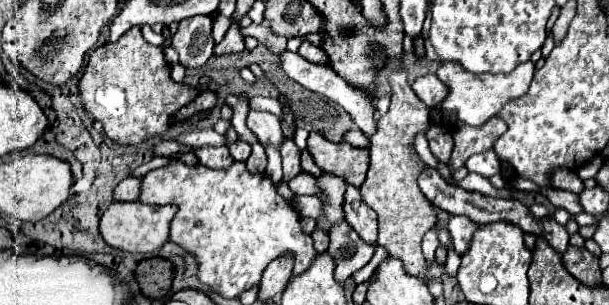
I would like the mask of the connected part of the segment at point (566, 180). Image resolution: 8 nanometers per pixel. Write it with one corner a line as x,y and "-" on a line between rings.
566,168
554,170
550,186
556,188
556,190
568,190
568,192
574,192
574,194
578,194
578,192
584,190
584,184
578,178
578,174
572,172
572,170
566,170

